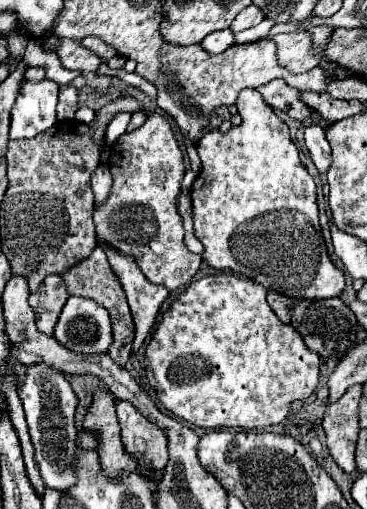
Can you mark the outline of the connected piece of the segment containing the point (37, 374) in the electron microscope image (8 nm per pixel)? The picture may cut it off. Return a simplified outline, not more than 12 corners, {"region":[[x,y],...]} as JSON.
{"region":[[42,362],[18,384],[34,460],[48,488],[76,482],[78,398]]}

